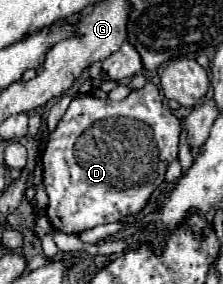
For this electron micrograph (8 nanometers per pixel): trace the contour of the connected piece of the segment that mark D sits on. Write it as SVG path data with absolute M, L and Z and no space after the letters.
M147 83L139 91L131 91L123 101L97 97L73 99L43 153L43 185L49 195L47 219L51 227L61 233L79 235L97 225L137 215L147 205L151 193L165 181L169 163L177 159L179 135L181 121L163 107L163 97L153 83Z

